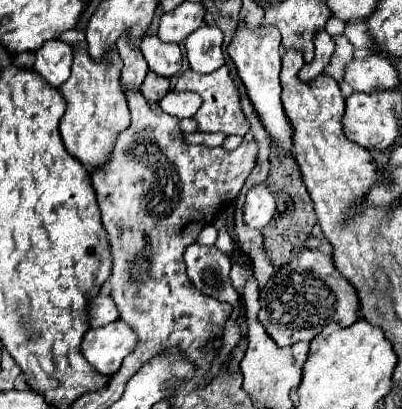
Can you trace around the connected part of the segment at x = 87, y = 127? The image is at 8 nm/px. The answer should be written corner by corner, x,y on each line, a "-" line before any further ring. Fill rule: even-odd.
75,49
71,77
59,89
67,101
67,111
59,123
65,149
75,159
79,159
79,163
87,171
95,171
111,163
119,133
131,125
127,99
119,87
121,65
123,63
119,59
117,49
109,51
101,63
91,61
85,49

